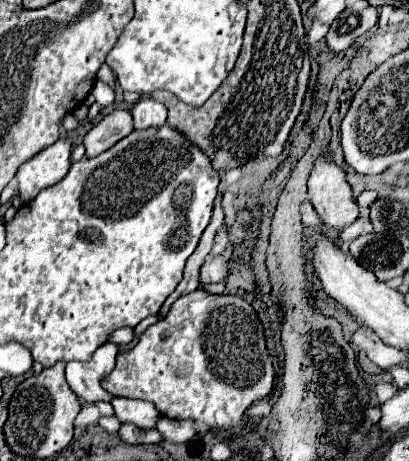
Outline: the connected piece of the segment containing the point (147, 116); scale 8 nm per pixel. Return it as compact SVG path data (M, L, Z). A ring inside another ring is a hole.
M142 98L140 102L136 102L132 106L132 116L136 130L160 128L166 124L166 108L152 98Z

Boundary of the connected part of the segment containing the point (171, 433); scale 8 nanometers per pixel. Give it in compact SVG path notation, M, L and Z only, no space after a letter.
M162 416L158 420L156 430L168 442L174 442L174 444L186 444L186 442L190 442L198 434L194 422L190 422L190 420L174 420L174 418L168 418L168 416Z

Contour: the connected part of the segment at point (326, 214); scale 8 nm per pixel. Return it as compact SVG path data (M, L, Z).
M326 158L316 160L308 180L308 200L328 230L342 230L358 218L346 172Z

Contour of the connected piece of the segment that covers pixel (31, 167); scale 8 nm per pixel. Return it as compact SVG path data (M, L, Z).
M60 138L56 144L44 148L18 168L16 178L22 204L34 200L38 192L50 188L52 184L58 184L68 174L70 152L72 152L70 140Z

